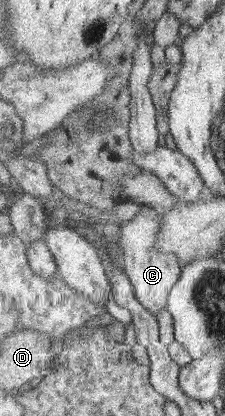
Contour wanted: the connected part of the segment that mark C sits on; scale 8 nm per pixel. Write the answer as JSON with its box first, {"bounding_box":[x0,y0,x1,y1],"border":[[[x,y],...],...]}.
{"bounding_box":[121,207,182,315],"border":[[[142,207],[131,220],[121,224],[121,248],[125,273],[136,293],[138,302],[154,315],[167,310],[169,296],[182,274],[182,264],[176,253],[157,250],[159,234],[163,228],[163,211],[156,207]]]}

